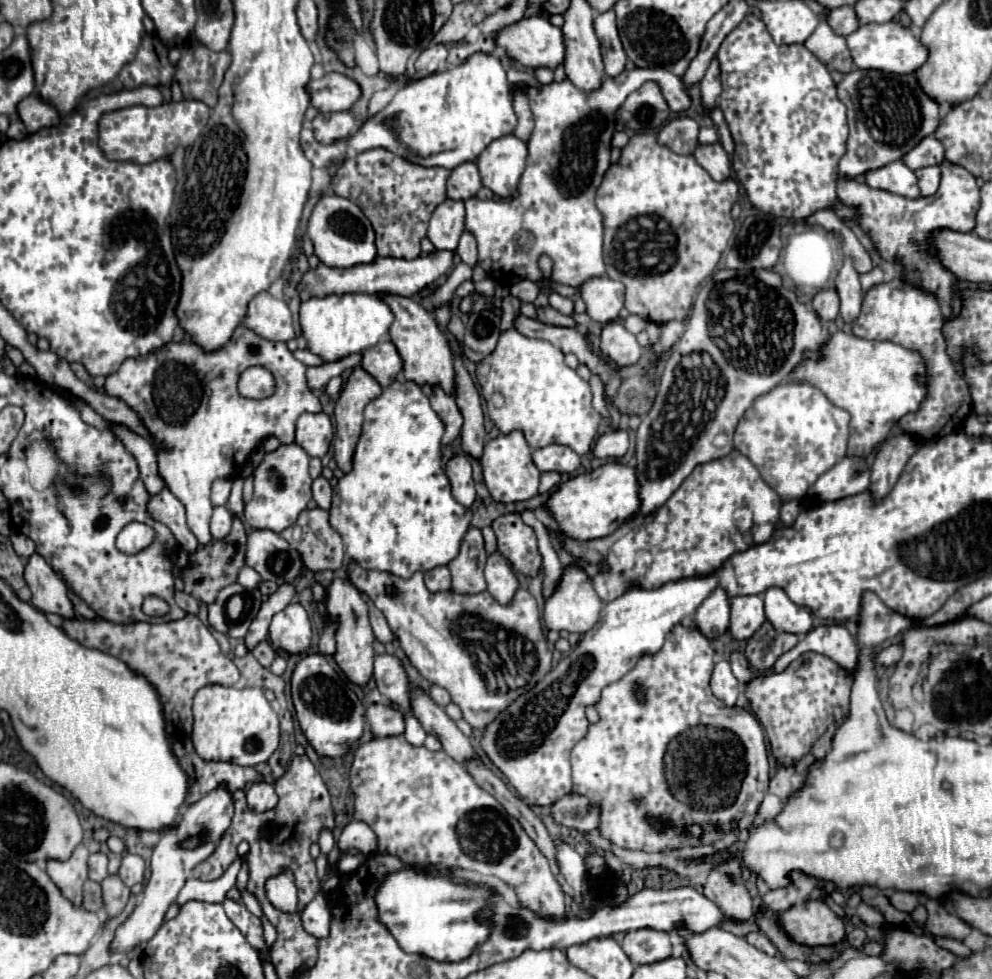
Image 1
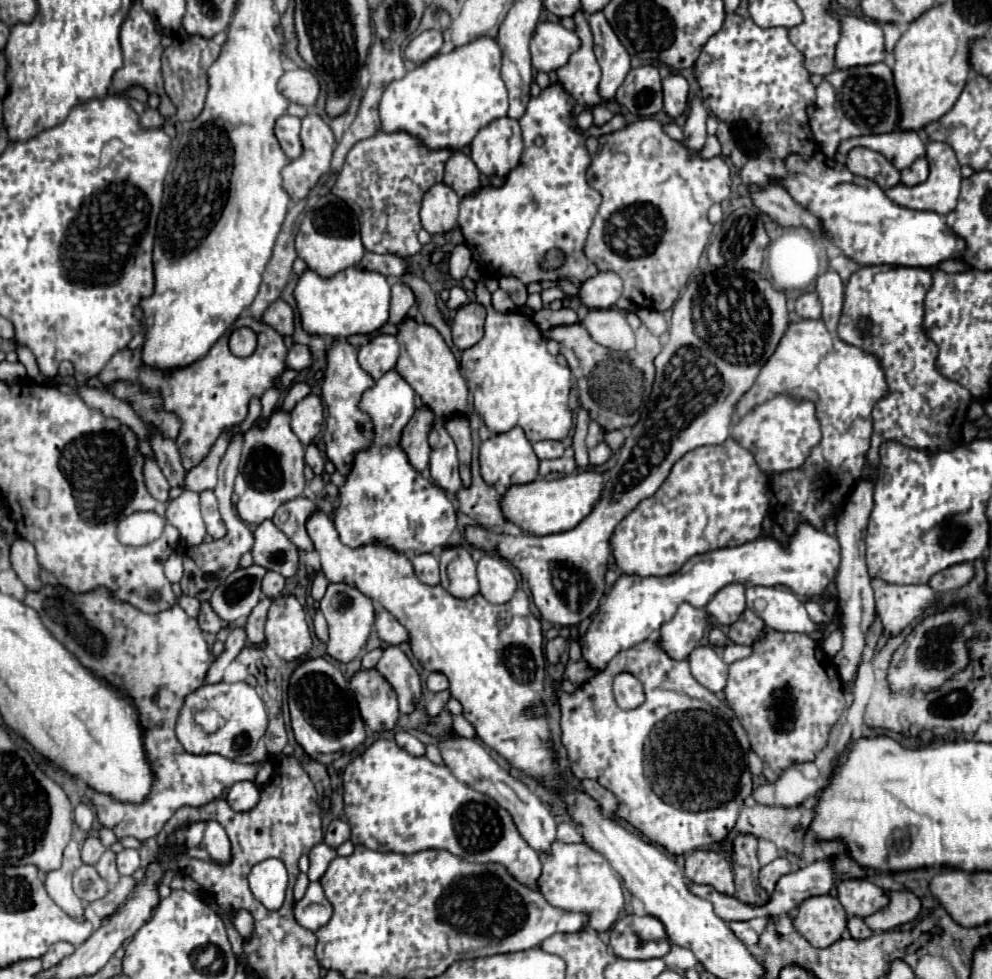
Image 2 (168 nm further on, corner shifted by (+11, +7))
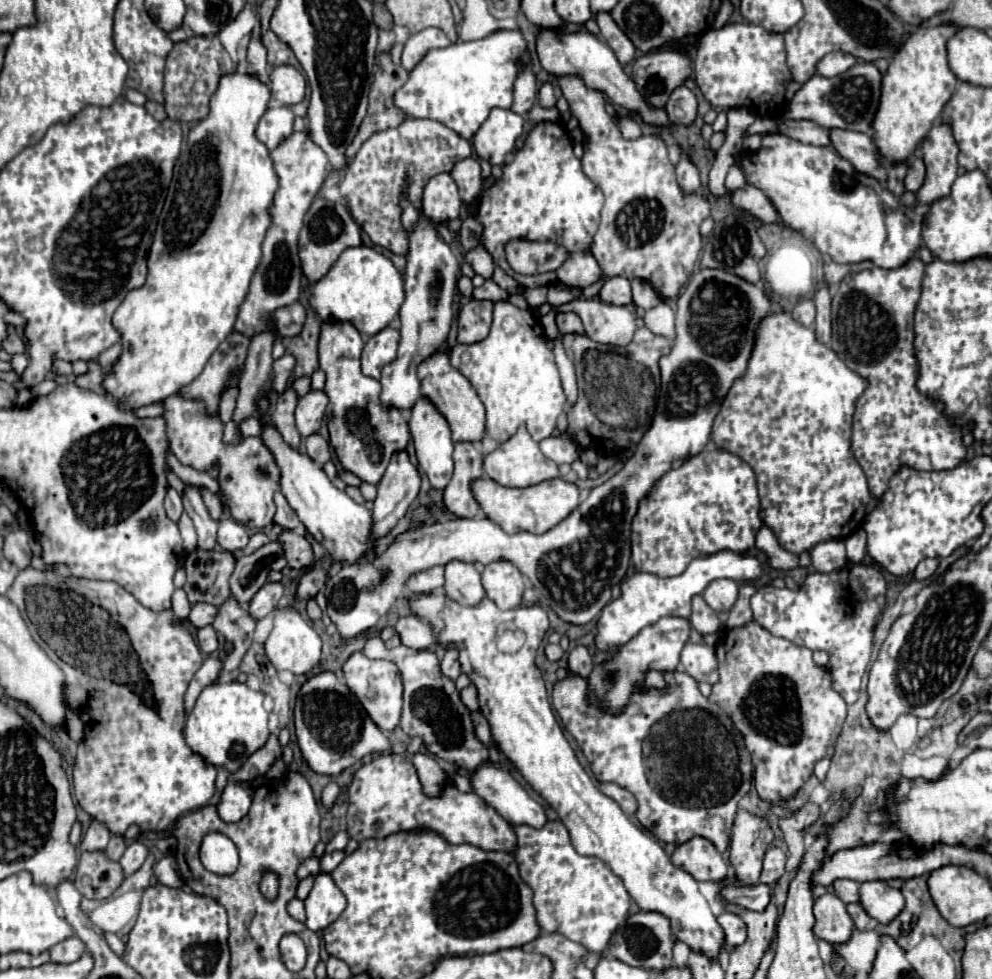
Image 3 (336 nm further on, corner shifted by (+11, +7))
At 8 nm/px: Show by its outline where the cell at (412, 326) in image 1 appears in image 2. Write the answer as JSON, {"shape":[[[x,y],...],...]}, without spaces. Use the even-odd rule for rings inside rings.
{"shape":[[[405,318],[399,326],[399,344],[401,344],[401,356],[397,360],[395,370],[415,388],[415,392],[421,396],[423,404],[437,416],[437,418],[451,418],[455,414],[467,416],[469,412],[469,388],[465,378],[459,372],[459,364],[451,352],[451,348],[445,344],[441,334],[427,324],[417,324],[411,318]]]}

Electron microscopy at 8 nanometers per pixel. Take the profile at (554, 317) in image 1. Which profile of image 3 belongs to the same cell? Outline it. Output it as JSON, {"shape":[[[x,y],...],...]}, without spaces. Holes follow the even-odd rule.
{"shape":[[[559,312],[555,320],[557,320],[561,334],[569,334],[569,332],[583,334],[583,324],[581,324],[579,316],[575,316],[575,312]]]}

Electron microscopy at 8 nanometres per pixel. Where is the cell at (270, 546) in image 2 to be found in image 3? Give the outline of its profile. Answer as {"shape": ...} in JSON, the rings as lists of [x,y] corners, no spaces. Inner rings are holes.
{"shape":[[[283,530],[277,536],[277,540],[279,540],[279,544],[283,544],[283,554],[285,554],[289,568],[299,570],[299,568],[305,568],[311,564],[313,552],[311,552],[311,546],[305,536],[299,536],[293,530]]]}

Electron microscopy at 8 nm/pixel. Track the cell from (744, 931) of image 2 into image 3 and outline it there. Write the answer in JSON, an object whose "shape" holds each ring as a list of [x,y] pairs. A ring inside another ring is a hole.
{"shape":[[[731,912],[721,914],[717,918],[717,922],[721,924],[721,928],[725,932],[725,942],[727,942],[729,948],[737,948],[737,946],[745,944],[745,940],[747,940],[747,926],[743,924],[739,914],[731,914]]]}

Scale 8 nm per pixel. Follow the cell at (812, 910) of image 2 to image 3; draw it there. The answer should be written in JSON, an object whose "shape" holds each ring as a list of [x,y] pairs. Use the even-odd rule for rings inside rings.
{"shape":[[[831,892],[821,894],[813,904],[813,912],[815,912],[813,934],[819,940],[825,940],[829,944],[843,944],[851,938],[853,920],[847,914],[847,908],[843,900],[839,900],[839,896]]]}

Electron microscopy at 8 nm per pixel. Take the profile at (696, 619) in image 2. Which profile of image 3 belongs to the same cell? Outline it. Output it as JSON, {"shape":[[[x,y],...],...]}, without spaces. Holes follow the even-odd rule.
{"shape":[[[667,616],[647,628],[643,628],[635,638],[631,638],[625,646],[621,646],[611,660],[597,664],[591,676],[587,678],[589,690],[591,690],[591,702],[601,704],[601,708],[619,712],[627,702],[635,688],[643,686],[643,674],[647,670],[659,670],[659,672],[673,672],[679,664],[679,656],[683,646],[689,642],[691,622],[687,618],[679,616]]]}

